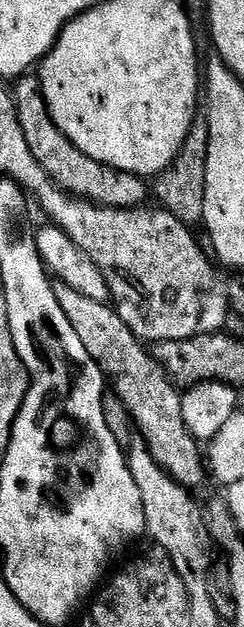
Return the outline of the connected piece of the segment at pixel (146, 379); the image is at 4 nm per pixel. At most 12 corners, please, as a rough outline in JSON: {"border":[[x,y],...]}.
{"border":[[54,296],[150,456],[180,486],[206,478],[182,394],[115,305]]}

